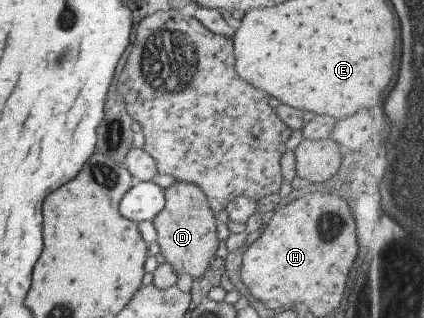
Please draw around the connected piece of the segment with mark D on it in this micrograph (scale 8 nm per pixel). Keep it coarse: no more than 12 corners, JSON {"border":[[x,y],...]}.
{"border":[[175,181],[151,221],[164,263],[197,279],[218,223],[204,193]]}

